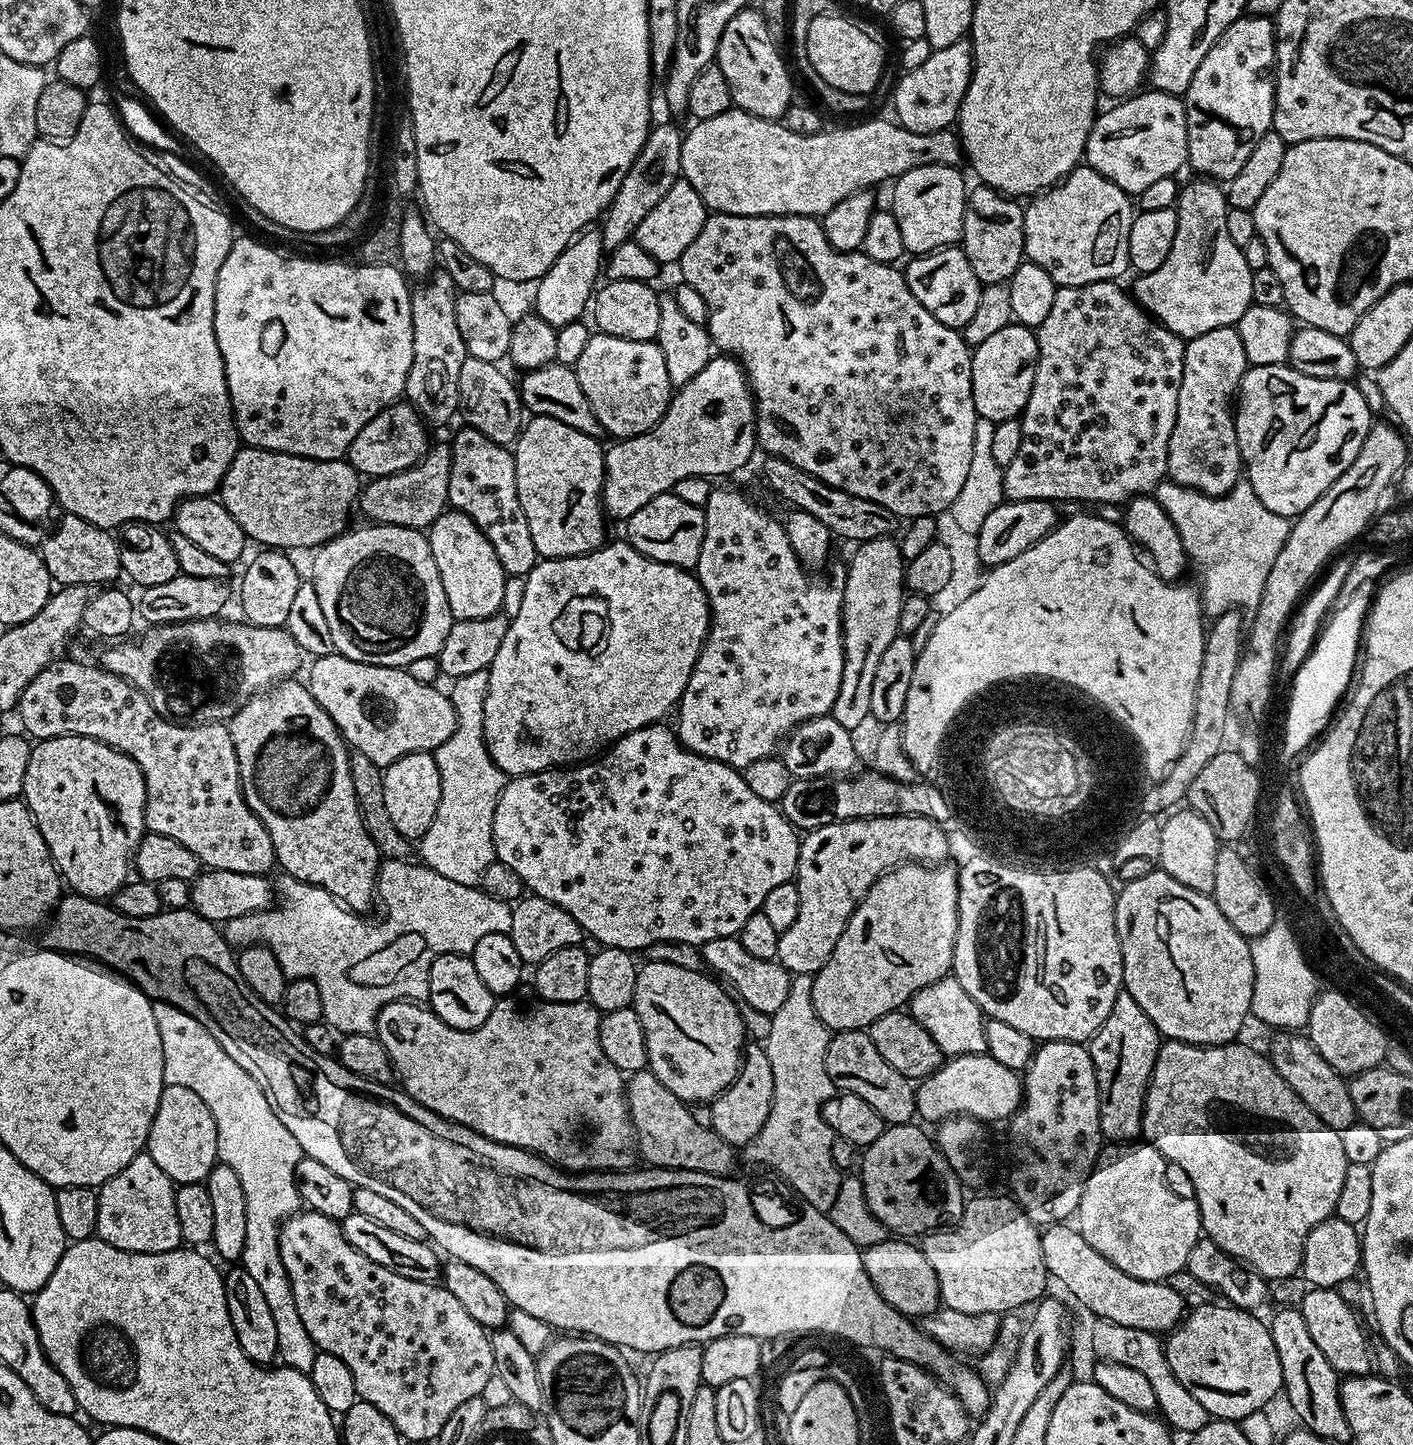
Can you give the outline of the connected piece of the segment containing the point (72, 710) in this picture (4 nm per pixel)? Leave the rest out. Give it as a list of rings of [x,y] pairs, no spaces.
[[[61,658],[55,660],[50,666],[46,666],[46,670],[42,670],[42,674],[38,674],[30,686],[26,686],[26,690],[22,690],[20,702],[18,705],[18,713],[20,712],[20,724],[25,733],[33,741],[39,742],[49,740],[55,736],[85,736],[91,740],[102,742],[106,746],[110,746],[114,750],[118,750],[122,754],[126,754],[138,766],[138,770],[142,770],[142,778],[146,786],[146,810],[144,811],[144,826],[148,832],[154,834],[166,834],[166,838],[174,838],[174,842],[182,842],[182,846],[186,846],[186,850],[190,850],[190,854],[194,854],[199,858],[201,865],[208,870],[226,870],[234,874],[254,874],[262,876],[271,873],[271,868],[276,864],[276,855],[274,854],[274,846],[270,842],[270,834],[266,830],[266,826],[262,826],[262,822],[250,810],[250,806],[246,802],[246,798],[242,794],[242,786],[240,785],[240,775],[238,774],[238,754],[234,754],[234,742],[232,736],[228,732],[227,723],[219,724],[194,724],[191,722],[173,722],[167,720],[165,716],[160,716],[158,710],[154,710],[154,706],[150,706],[150,702],[146,698],[146,694],[133,686],[130,681],[118,678],[118,674],[108,672],[105,668],[97,666],[95,663],[83,664],[80,660],[68,660],[69,658]]]

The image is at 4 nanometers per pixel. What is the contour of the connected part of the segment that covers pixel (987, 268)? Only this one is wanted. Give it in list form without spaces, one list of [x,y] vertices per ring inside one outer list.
[[[976,186],[964,202],[964,225],[960,244],[981,285],[1007,284],[1014,270],[1025,263],[1024,208],[1019,199],[987,186]]]

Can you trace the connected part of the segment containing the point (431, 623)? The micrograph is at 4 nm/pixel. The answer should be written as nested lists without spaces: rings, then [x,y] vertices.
[[[393,524],[367,525],[369,528],[356,528],[345,530],[338,536],[332,537],[327,544],[321,544],[315,549],[312,560],[312,576],[310,582],[318,594],[318,602],[322,606],[322,615],[326,618],[326,626],[330,626],[330,638],[333,649],[339,655],[350,658],[354,662],[373,664],[374,666],[386,666],[387,668],[407,669],[410,662],[418,658],[439,657],[442,650],[442,642],[446,642],[446,634],[450,634],[450,626],[453,624],[450,602],[446,602],[446,590],[442,590],[442,578],[438,574],[438,566],[434,566],[434,554],[430,554],[427,535],[419,528],[407,528],[406,526],[394,526]]]

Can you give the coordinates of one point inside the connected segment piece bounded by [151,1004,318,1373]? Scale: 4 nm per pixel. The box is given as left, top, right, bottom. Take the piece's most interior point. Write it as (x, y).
(251, 1139)

